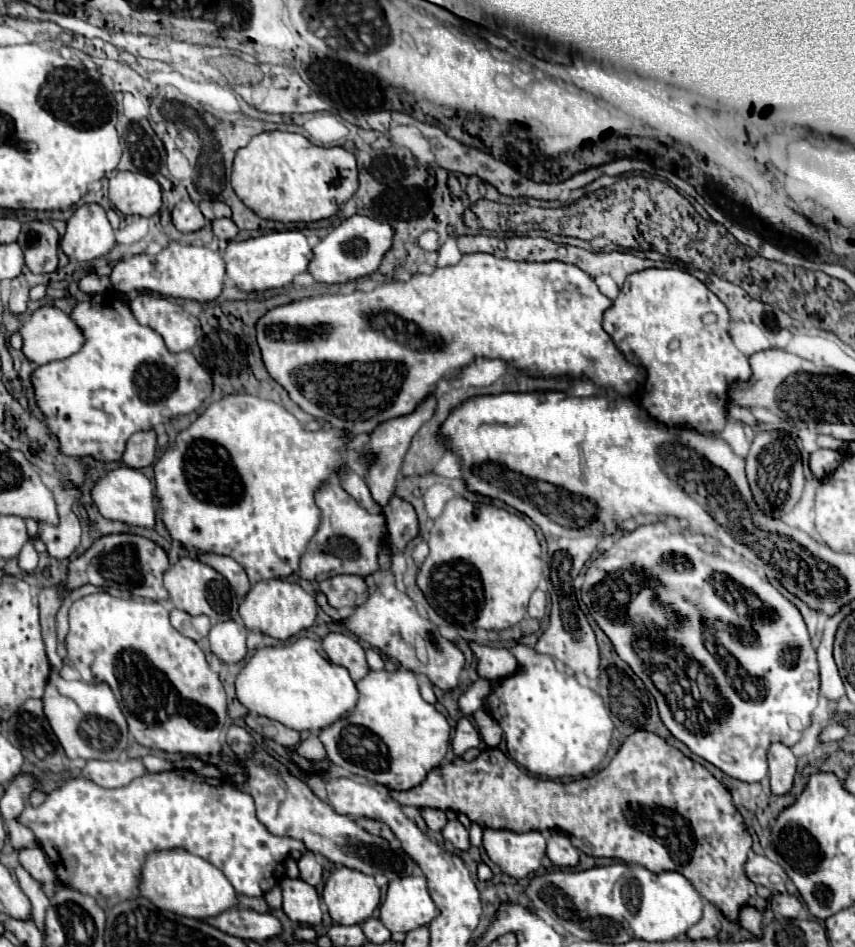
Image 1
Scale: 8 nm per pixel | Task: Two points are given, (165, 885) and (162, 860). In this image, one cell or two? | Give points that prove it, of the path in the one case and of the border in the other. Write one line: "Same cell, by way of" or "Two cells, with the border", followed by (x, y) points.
Same cell, by way of (160, 872)

